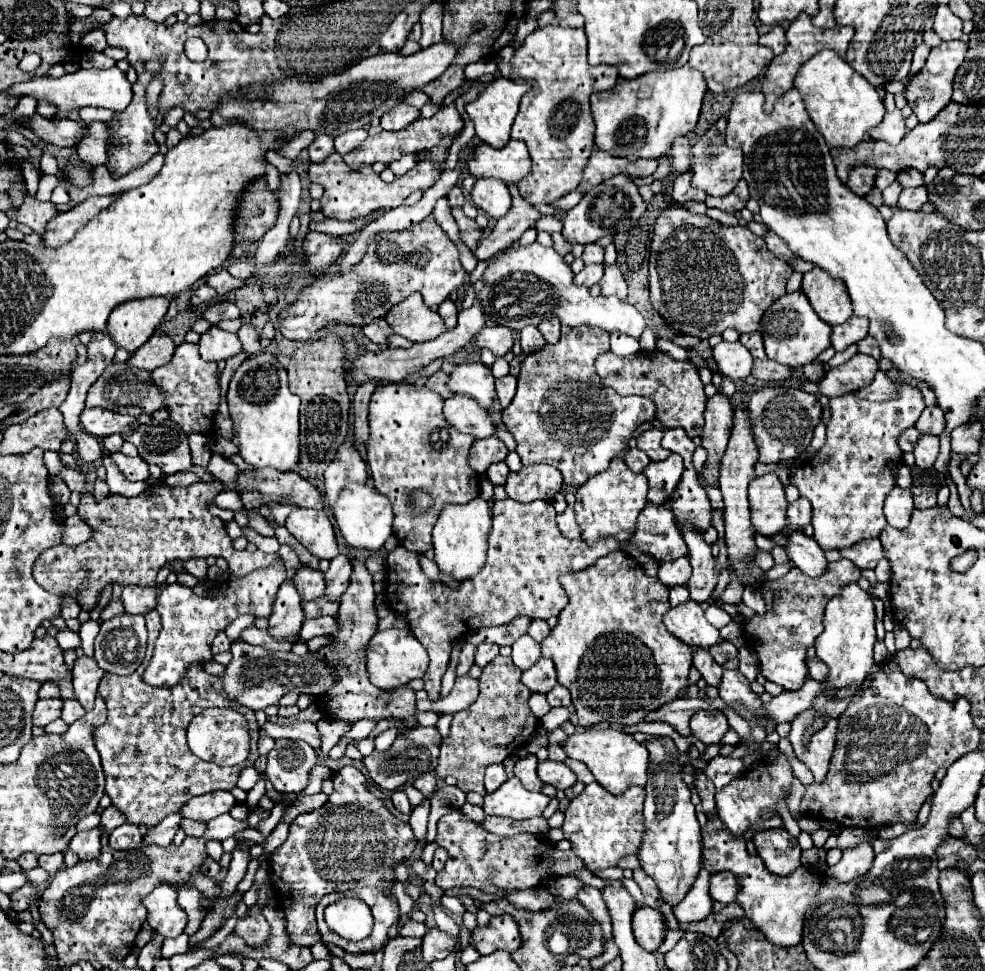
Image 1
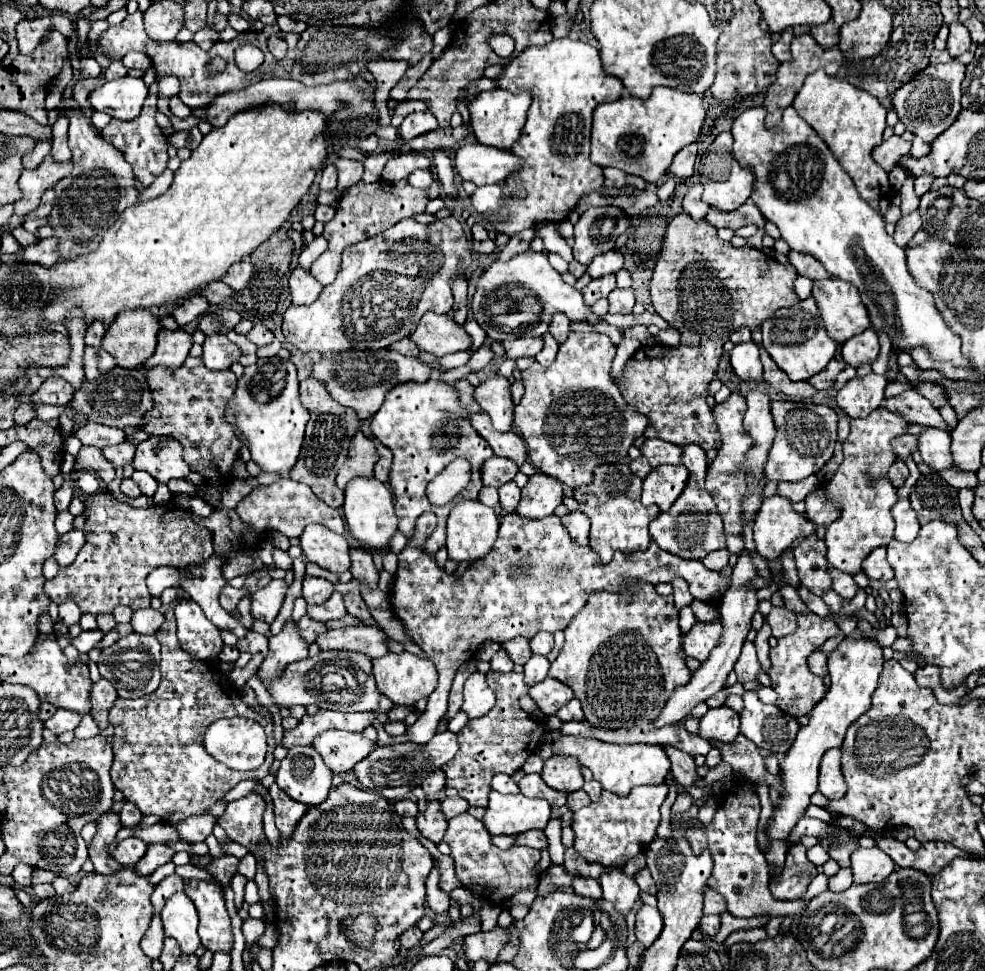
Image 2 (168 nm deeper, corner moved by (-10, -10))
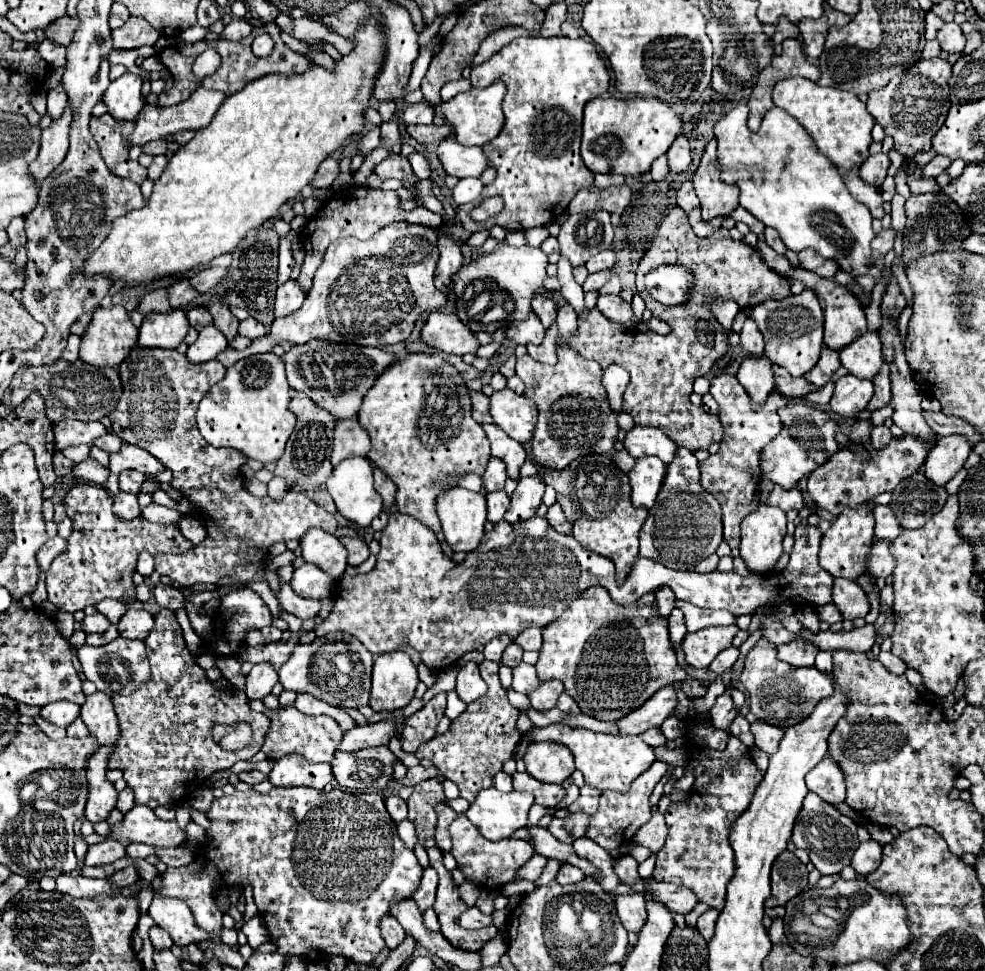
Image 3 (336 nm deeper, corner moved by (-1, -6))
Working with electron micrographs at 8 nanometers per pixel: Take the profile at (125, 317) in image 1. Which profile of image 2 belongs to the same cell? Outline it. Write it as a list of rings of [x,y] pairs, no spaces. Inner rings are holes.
[[[148,309],[122,311],[106,331],[102,347],[120,367],[136,369],[142,367],[156,351],[156,335],[160,329],[160,317],[152,315]]]

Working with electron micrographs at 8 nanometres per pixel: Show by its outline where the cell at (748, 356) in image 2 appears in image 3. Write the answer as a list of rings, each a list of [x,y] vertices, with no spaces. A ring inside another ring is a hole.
[[[747,317],[743,329],[741,329],[741,347],[743,351],[747,353],[753,353],[753,355],[763,355],[763,335],[757,327],[757,323],[753,321],[753,317]]]

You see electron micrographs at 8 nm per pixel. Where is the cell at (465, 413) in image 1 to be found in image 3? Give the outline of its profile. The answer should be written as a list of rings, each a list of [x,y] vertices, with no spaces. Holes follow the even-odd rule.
[[[483,425],[483,431],[491,441],[491,455],[507,465],[507,475],[511,479],[519,479],[519,469],[527,459],[525,447],[505,435],[505,431],[501,431],[497,425]]]

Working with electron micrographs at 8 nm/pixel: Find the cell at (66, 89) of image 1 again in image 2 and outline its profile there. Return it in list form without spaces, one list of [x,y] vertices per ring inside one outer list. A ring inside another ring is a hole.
[[[126,75],[122,79],[106,81],[104,85],[96,87],[88,95],[88,101],[94,111],[104,111],[120,121],[132,121],[140,115],[146,95],[148,87],[144,81]]]

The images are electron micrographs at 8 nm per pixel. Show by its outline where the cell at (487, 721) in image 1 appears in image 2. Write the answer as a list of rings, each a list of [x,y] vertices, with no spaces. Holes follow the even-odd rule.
[[[488,671],[486,675],[490,689],[496,693],[496,705],[482,719],[470,719],[466,727],[458,733],[460,749],[454,759],[442,767],[446,773],[446,787],[458,789],[458,795],[474,807],[486,807],[490,795],[490,781],[496,773],[516,773],[528,755],[538,749],[538,731],[540,739],[544,735],[544,725],[532,719],[522,707],[520,697],[528,693],[522,673],[496,673]]]

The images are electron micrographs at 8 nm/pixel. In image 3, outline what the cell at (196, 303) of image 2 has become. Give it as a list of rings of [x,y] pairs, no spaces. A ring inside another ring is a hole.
[[[153,289],[153,291],[149,291],[147,295],[141,297],[137,311],[143,313],[143,315],[149,315],[153,311],[163,311],[163,313],[171,311],[171,305],[167,301],[167,291],[165,289]]]

